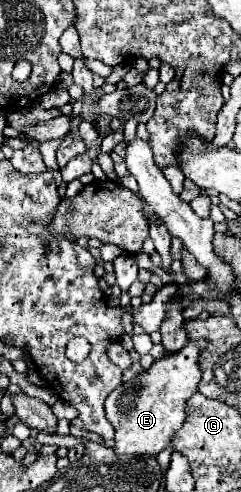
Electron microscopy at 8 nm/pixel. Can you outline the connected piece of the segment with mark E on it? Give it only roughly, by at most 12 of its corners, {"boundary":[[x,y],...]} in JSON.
{"boundary":[[206,340],[108,396],[116,452],[152,456],[184,424]]}

